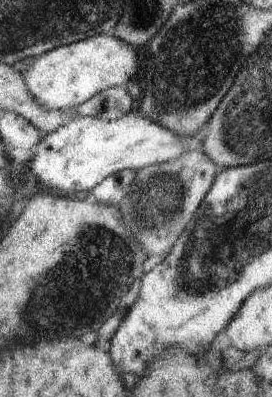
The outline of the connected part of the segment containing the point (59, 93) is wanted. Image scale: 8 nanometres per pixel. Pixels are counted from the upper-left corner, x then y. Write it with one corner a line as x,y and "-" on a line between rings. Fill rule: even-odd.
93,35
90,39
64,44
35,57
28,69
22,72
28,93
46,111
74,110
81,103
109,87
124,87
136,73
136,49
114,35

